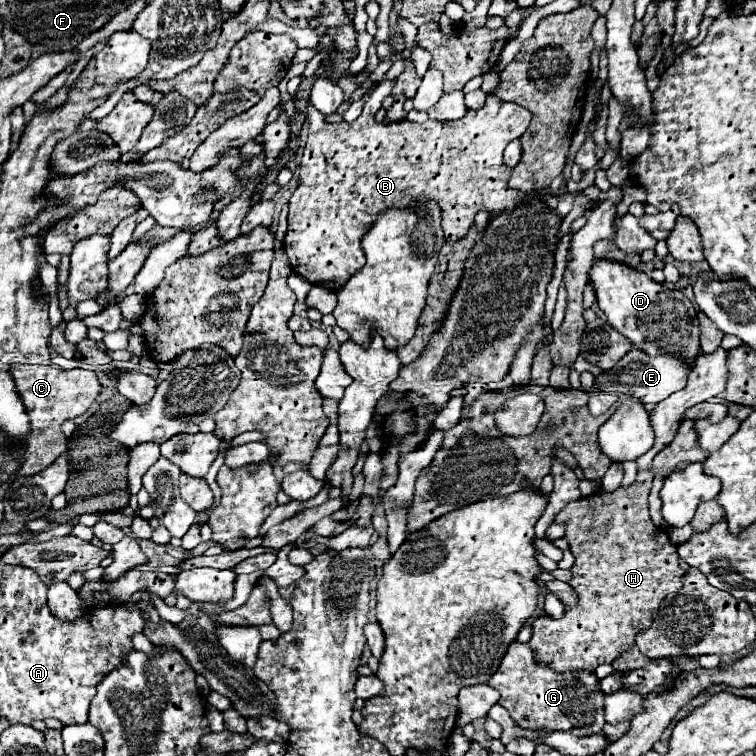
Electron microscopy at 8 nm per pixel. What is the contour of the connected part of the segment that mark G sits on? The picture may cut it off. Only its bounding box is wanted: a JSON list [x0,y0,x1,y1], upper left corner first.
[489,641,605,737]

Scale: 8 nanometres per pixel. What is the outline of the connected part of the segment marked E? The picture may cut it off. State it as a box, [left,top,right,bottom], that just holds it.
[595,349,693,405]

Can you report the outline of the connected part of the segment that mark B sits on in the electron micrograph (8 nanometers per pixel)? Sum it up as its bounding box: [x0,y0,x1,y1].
[283,95,533,291]

